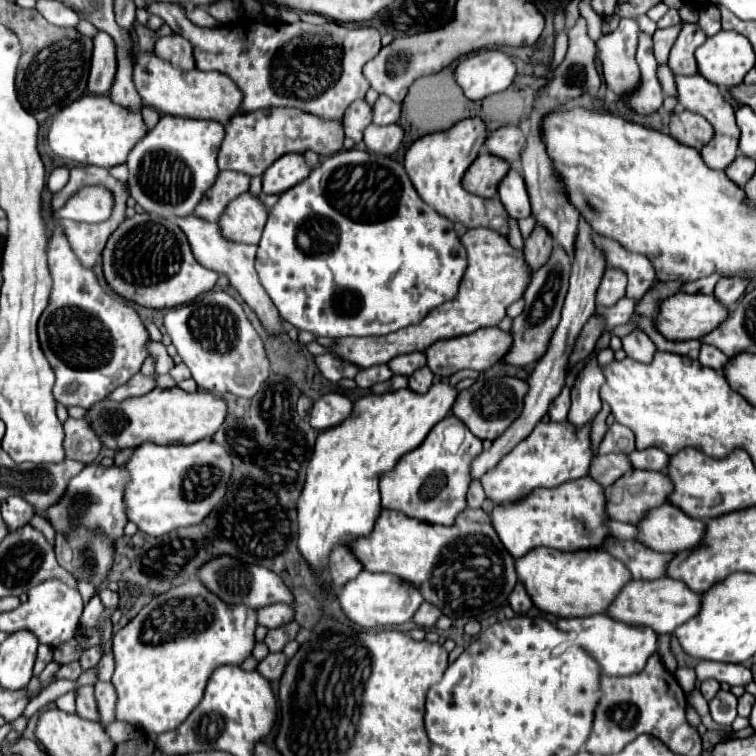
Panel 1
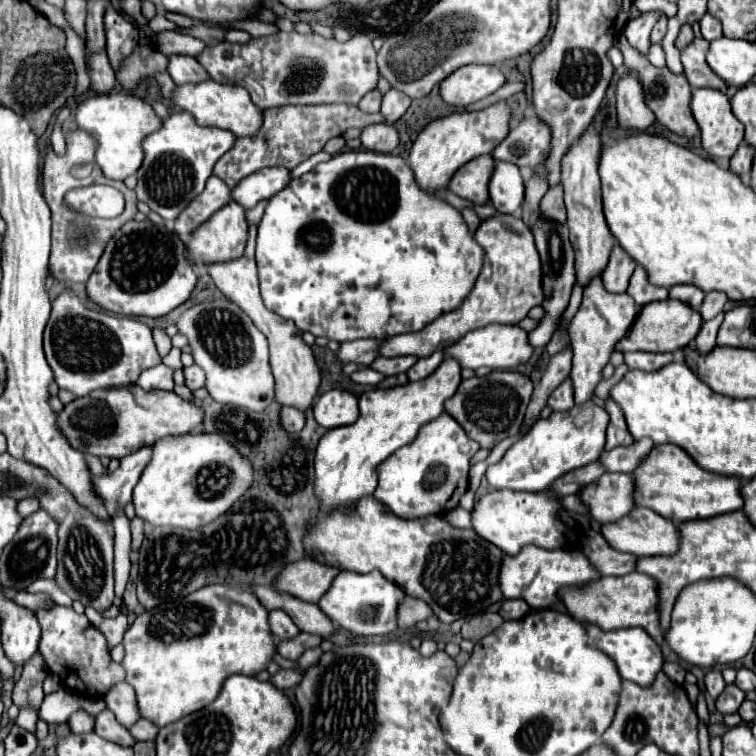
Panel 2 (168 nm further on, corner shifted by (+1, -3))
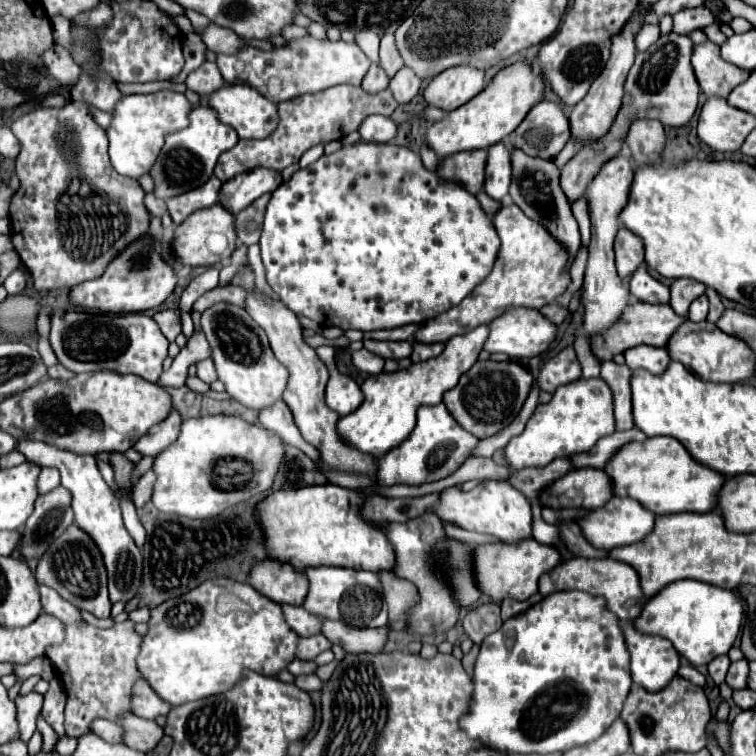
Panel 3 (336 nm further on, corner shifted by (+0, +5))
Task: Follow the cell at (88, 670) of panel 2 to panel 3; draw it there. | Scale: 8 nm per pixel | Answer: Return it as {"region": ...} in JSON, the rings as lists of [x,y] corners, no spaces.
{"region":[[[89,623],[65,627],[65,639],[59,645],[47,647],[45,655],[55,665],[63,689],[67,693],[65,733],[81,737],[89,731],[89,723],[97,717],[115,721],[119,713],[129,711],[133,683],[141,677],[135,657],[141,647],[141,637],[133,631],[133,623],[115,623],[109,629],[99,629]]]}

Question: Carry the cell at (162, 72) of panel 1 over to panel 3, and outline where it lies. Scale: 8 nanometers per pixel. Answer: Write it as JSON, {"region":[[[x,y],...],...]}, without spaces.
{"region":[[[233,83],[233,85],[223,85],[219,91],[213,91],[207,97],[207,103],[211,109],[217,111],[219,121],[225,125],[231,125],[241,139],[263,139],[267,137],[275,127],[277,127],[277,105],[273,101],[267,101],[257,89],[253,89],[247,83]]]}

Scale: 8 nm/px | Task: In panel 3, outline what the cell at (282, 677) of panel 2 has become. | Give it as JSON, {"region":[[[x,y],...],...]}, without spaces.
{"region":[[[297,675],[295,685],[303,691],[319,691],[321,689],[321,679],[315,675]]]}

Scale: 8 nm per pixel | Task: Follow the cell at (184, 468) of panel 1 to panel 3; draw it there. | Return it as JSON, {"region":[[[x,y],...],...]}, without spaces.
{"region":[[[211,415],[211,417],[195,417],[185,419],[181,423],[181,433],[175,443],[171,443],[163,453],[159,453],[153,461],[153,473],[157,477],[153,485],[151,501],[161,513],[175,513],[191,519],[207,519],[219,515],[223,509],[241,501],[247,501],[249,497],[263,493],[271,487],[273,477],[277,473],[279,463],[283,461],[285,445],[283,441],[257,425],[247,425],[239,417],[227,417],[227,415]]]}

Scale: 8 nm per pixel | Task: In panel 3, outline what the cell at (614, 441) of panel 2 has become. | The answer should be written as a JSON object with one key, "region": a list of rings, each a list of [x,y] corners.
{"region":[[[603,361],[601,363],[601,379],[609,385],[613,393],[615,403],[615,429],[627,431],[633,427],[633,415],[631,415],[631,391],[629,391],[629,379],[631,369],[627,365],[617,365],[615,361]]]}

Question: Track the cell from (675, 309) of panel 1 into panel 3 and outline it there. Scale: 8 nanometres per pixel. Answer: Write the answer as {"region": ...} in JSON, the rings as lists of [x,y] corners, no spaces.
{"region":[[[635,301],[631,303],[623,315],[619,317],[619,321],[605,333],[595,335],[591,339],[591,349],[597,355],[599,361],[607,361],[613,359],[613,355],[617,353],[625,353],[631,347],[637,345],[653,345],[653,347],[665,347],[667,341],[671,339],[671,335],[679,329],[679,325],[683,325],[689,317],[683,315],[679,317],[671,305],[653,305],[653,303],[643,303],[643,301]]]}

